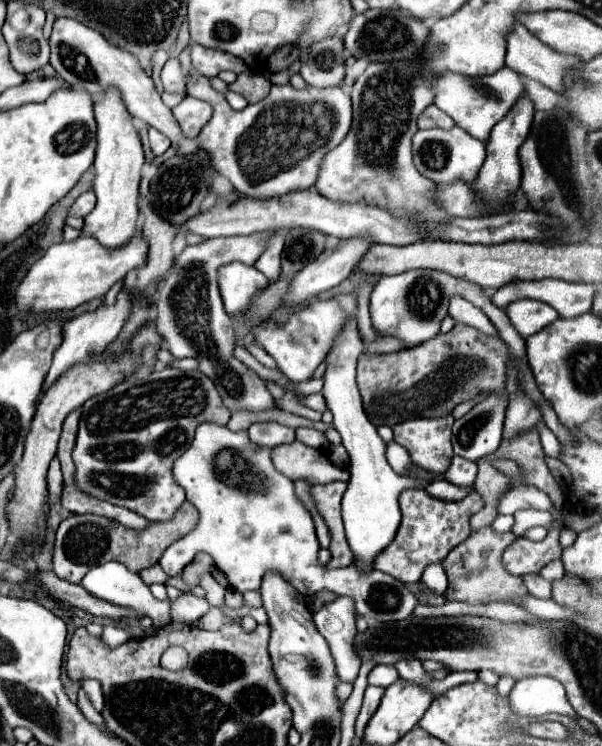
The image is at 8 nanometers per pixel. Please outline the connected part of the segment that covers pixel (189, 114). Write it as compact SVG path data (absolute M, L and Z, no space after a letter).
M186 96L176 108L172 108L174 118L178 120L182 130L190 138L198 136L198 132L206 124L206 120L210 120L210 112L212 112L212 106L208 102L192 98L192 96Z

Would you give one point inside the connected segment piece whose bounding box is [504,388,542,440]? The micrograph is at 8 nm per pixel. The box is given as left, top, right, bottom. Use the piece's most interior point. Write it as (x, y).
(521, 416)

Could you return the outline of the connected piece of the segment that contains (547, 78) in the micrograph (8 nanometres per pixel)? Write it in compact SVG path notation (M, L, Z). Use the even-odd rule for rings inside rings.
M514 24L506 34L506 66L556 92L562 92L564 88L564 72L578 68L578 64L580 60L574 56L558 56L558 52L550 52L550 48L546 48L534 34L526 32L522 24Z

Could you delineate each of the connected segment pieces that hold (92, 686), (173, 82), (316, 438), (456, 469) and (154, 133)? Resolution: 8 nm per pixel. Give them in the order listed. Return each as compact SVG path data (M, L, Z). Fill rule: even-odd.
M82 680L82 690L86 692L88 700L92 702L92 706L102 712L104 708L104 694L102 694L102 686L98 680Z
M170 58L162 70L162 84L166 92L186 92L186 82L184 82L184 74L180 68L180 60L178 58Z
M298 428L296 430L296 438L302 442L302 444L310 444L310 446L316 446L316 448L326 448L330 442L328 440L320 440L320 432L316 428Z
M454 456L450 468L444 472L444 478L454 486L472 486L476 480L476 472L478 472L476 462Z
M150 127L148 136L150 148L154 156L161 156L170 148L170 140L168 140L164 134L160 134L156 129Z

